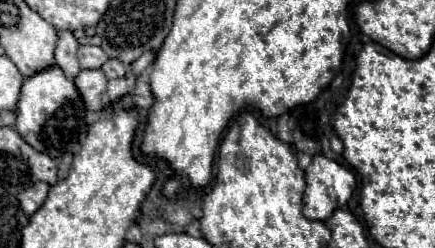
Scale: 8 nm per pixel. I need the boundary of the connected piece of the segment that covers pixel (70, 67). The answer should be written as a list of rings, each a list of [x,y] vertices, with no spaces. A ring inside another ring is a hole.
[[[59,32],[59,42],[55,48],[55,58],[57,58],[57,66],[67,74],[67,78],[75,80],[75,76],[79,74],[81,66],[77,60],[77,40],[71,32]]]

